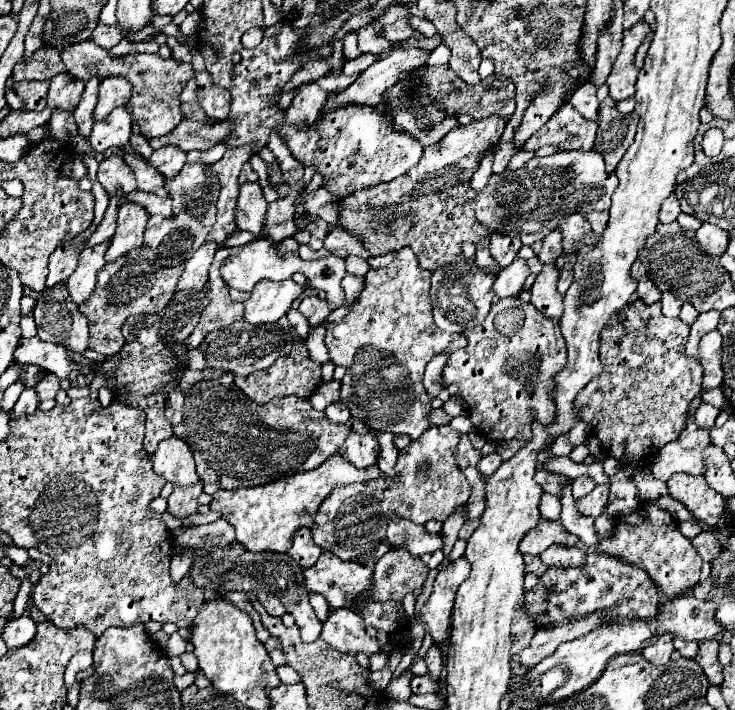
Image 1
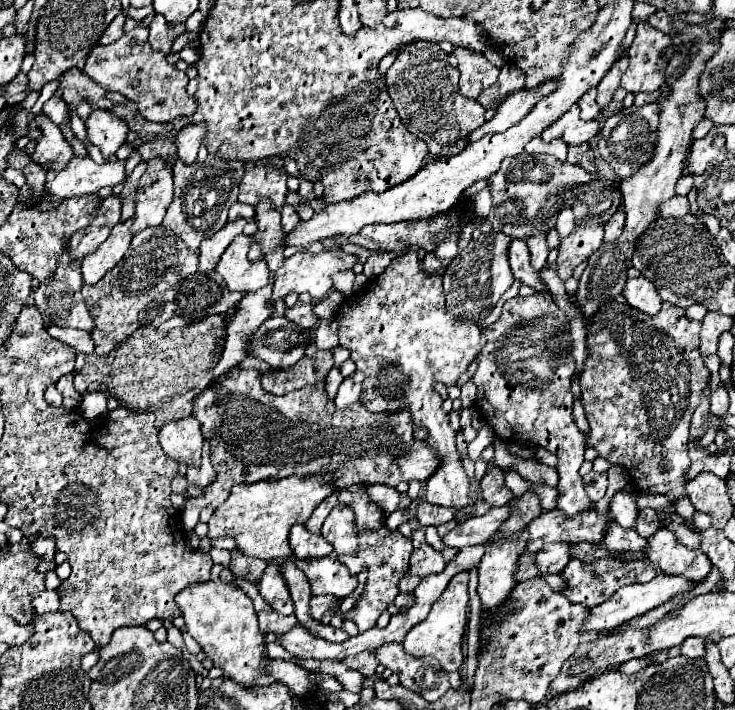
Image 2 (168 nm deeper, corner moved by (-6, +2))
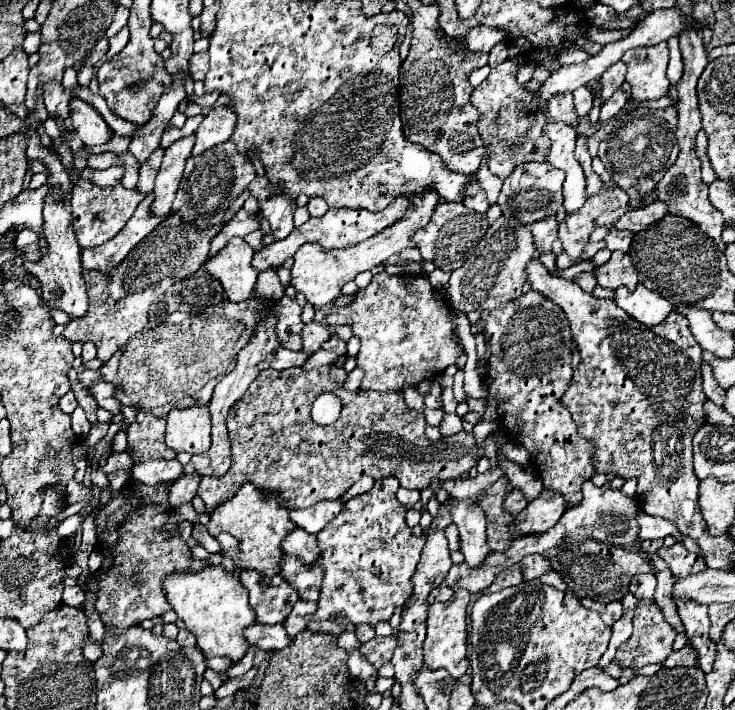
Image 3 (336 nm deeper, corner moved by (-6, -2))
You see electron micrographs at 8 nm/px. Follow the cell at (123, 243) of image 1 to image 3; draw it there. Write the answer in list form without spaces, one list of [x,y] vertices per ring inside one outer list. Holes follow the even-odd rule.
[[[194,134],[184,136],[176,140],[170,148],[166,148],[164,162],[160,166],[160,172],[156,176],[156,186],[154,186],[154,194],[156,194],[156,200],[152,204],[154,214],[158,216],[170,214],[170,206],[180,186],[186,160],[192,156],[192,148],[194,148]]]

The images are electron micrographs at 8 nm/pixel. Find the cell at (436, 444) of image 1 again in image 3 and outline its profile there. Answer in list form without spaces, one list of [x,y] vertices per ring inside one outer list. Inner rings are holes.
[[[330,500],[330,502],[320,502],[318,506],[310,506],[310,508],[302,508],[302,510],[292,510],[290,512],[290,520],[304,528],[310,534],[318,534],[338,512],[342,510],[342,502],[340,500]]]

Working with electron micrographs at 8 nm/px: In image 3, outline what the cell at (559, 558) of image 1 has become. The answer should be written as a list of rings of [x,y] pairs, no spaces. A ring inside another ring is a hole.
[[[534,554],[534,556],[526,556],[520,562],[520,568],[522,568],[524,580],[534,580],[534,578],[540,578],[546,570],[550,570],[550,564],[542,558],[542,554]]]

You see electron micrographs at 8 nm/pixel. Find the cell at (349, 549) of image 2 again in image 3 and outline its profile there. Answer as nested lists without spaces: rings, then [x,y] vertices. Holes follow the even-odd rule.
[[[394,476],[376,480],[370,492],[348,500],[340,514],[318,534],[322,554],[316,566],[324,570],[326,588],[320,590],[318,610],[306,626],[310,632],[338,636],[348,624],[376,626],[380,620],[388,622],[394,610],[410,598],[414,590],[412,574],[426,538],[414,536],[404,522],[406,508],[396,500],[398,488]],[[368,522],[376,522],[376,530]]]

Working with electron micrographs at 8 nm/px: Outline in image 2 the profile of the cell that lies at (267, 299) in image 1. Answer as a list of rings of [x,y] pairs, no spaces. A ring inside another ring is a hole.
[[[324,250],[320,254],[306,254],[306,252],[296,252],[294,256],[286,258],[284,260],[284,266],[276,272],[274,276],[274,292],[272,292],[272,298],[268,302],[268,306],[274,306],[278,300],[284,300],[290,292],[296,292],[296,294],[302,294],[302,292],[308,292],[312,298],[318,298],[322,300],[324,296],[328,296],[330,288],[332,288],[332,274],[334,272],[340,272],[340,270],[348,270],[354,266],[358,258],[352,256],[352,254],[346,254],[342,252],[340,256],[334,256],[332,252]]]

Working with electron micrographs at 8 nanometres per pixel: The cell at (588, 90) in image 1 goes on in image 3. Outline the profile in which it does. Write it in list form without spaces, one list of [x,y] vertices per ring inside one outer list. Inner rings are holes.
[[[586,86],[574,90],[574,108],[576,108],[578,116],[588,118],[588,112],[592,108],[592,94],[590,94],[590,90]]]

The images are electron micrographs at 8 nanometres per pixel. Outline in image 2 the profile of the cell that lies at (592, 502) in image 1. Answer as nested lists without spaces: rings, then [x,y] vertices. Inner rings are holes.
[[[616,492],[614,498],[610,500],[610,516],[620,526],[634,528],[636,526],[636,516],[638,516],[636,500],[632,500],[628,492]]]

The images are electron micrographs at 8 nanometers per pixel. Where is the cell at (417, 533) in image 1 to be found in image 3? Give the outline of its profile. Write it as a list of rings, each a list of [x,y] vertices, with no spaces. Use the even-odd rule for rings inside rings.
[[[544,488],[540,496],[534,498],[528,504],[528,508],[516,516],[518,526],[514,526],[514,530],[522,534],[530,534],[530,532],[542,534],[562,518],[566,508],[568,508],[568,502],[562,498],[562,494],[558,494],[556,490]]]

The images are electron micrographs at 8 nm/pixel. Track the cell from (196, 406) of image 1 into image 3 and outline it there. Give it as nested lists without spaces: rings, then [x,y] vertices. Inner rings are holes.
[[[322,366],[322,368],[314,368],[314,370],[310,370],[310,372],[306,372],[306,370],[302,370],[302,368],[264,370],[264,372],[250,384],[250,390],[246,390],[246,394],[244,394],[244,396],[232,406],[232,410],[230,410],[230,418],[228,418],[228,434],[230,434],[230,442],[232,442],[232,466],[230,466],[230,470],[228,470],[222,478],[212,478],[212,476],[202,478],[198,496],[206,502],[206,512],[212,512],[214,506],[220,506],[222,502],[230,500],[230,498],[236,494],[236,490],[238,490],[244,482],[254,484],[260,492],[278,494],[282,506],[286,506],[286,508],[290,508],[290,510],[296,510],[296,508],[308,508],[308,506],[318,504],[318,502],[322,502],[322,500],[336,500],[336,498],[340,498],[340,496],[342,496],[354,482],[358,482],[364,474],[370,476],[370,478],[374,478],[374,480],[386,478],[386,476],[396,476],[396,478],[400,480],[400,486],[422,490],[422,488],[426,488],[426,486],[430,484],[432,478],[438,478],[438,480],[460,478],[462,474],[466,474],[470,468],[474,468],[474,466],[478,464],[478,460],[480,460],[480,454],[478,454],[480,446],[478,446],[478,442],[474,440],[474,434],[472,434],[472,432],[464,432],[464,430],[462,430],[462,432],[458,432],[458,434],[454,434],[454,436],[450,436],[450,438],[440,438],[438,442],[430,442],[425,436],[424,430],[427,423],[424,414],[420,414],[420,412],[408,408],[406,402],[404,402],[402,392],[396,392],[396,390],[388,390],[388,392],[370,392],[370,390],[348,392],[348,390],[342,386],[344,380],[346,380],[346,370],[344,370],[344,368],[338,368],[338,366]],[[324,392],[336,394],[336,396],[340,398],[340,402],[342,402],[342,412],[340,412],[338,420],[336,420],[334,424],[330,424],[330,426],[318,426],[318,424],[312,422],[312,416],[310,416],[312,402],[314,402],[320,394],[324,394]]]

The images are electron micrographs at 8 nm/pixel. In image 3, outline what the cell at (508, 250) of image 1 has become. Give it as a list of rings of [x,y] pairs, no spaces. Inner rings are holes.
[[[540,260],[530,262],[530,266],[526,266],[526,272],[528,272],[528,282],[532,284],[532,290],[536,290],[536,292],[540,292],[540,294],[546,294],[546,298],[550,298],[552,302],[556,302],[556,304],[564,310],[564,314],[566,314],[566,318],[568,318],[568,322],[570,322],[572,338],[574,338],[574,342],[576,342],[578,348],[580,348],[582,360],[580,360],[578,368],[574,370],[570,388],[566,390],[562,402],[564,402],[564,406],[570,410],[570,414],[572,414],[572,418],[574,418],[574,422],[576,422],[576,426],[578,426],[578,432],[580,432],[584,438],[596,442],[596,458],[594,458],[596,470],[598,470],[598,472],[616,474],[616,476],[622,476],[622,478],[636,478],[636,480],[638,480],[638,502],[640,502],[642,510],[644,510],[646,514],[650,514],[650,516],[662,516],[662,518],[674,520],[674,522],[678,524],[680,532],[682,532],[684,536],[694,538],[700,547],[700,542],[702,542],[700,536],[702,536],[704,530],[703,538],[706,538],[706,522],[704,522],[704,518],[702,518],[702,514],[700,514],[700,506],[698,506],[698,482],[700,482],[700,480],[696,478],[694,468],[692,468],[692,438],[694,438],[694,434],[706,424],[704,410],[702,410],[702,406],[704,406],[704,402],[706,402],[706,394],[702,392],[702,376],[700,376],[702,348],[698,346],[698,342],[694,342],[694,336],[690,334],[690,326],[686,326],[686,318],[682,318],[682,314],[670,312],[670,316],[668,316],[662,324],[652,326],[652,328],[650,328],[650,326],[642,326],[640,322],[634,322],[634,318],[630,318],[624,310],[618,310],[618,308],[614,306],[612,300],[598,300],[598,298],[594,298],[592,294],[584,292],[576,282],[564,280],[564,278],[558,278],[558,276],[552,276],[552,274],[540,264]]]

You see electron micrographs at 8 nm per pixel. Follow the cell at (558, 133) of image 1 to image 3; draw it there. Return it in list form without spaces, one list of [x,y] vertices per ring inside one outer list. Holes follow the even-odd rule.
[[[570,92],[556,94],[554,98],[550,98],[546,102],[546,110],[554,122],[566,122],[576,128],[576,110],[574,110],[574,100]]]

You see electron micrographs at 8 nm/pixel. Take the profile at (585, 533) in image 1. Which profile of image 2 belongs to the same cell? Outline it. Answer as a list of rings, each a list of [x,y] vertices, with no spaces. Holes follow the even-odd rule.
[[[532,294],[532,296],[516,296],[502,306],[500,318],[482,328],[486,336],[486,346],[476,356],[476,372],[472,382],[476,384],[476,410],[480,418],[496,432],[498,438],[506,442],[530,442],[530,446],[544,446],[552,454],[560,456],[558,460],[558,508],[568,516],[574,518],[576,514],[590,510],[592,502],[584,492],[582,476],[578,474],[584,462],[584,448],[586,436],[578,430],[572,418],[572,392],[570,392],[570,378],[574,374],[574,356],[572,356],[572,338],[568,328],[566,314],[554,304],[550,294]]]

